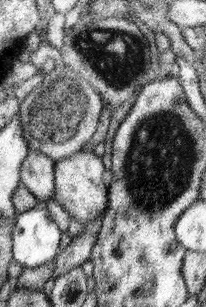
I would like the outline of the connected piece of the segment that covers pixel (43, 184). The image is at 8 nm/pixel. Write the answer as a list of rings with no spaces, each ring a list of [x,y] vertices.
[[[33,150],[25,158],[22,166],[22,184],[40,203],[51,199],[55,189],[55,161],[45,154]]]

